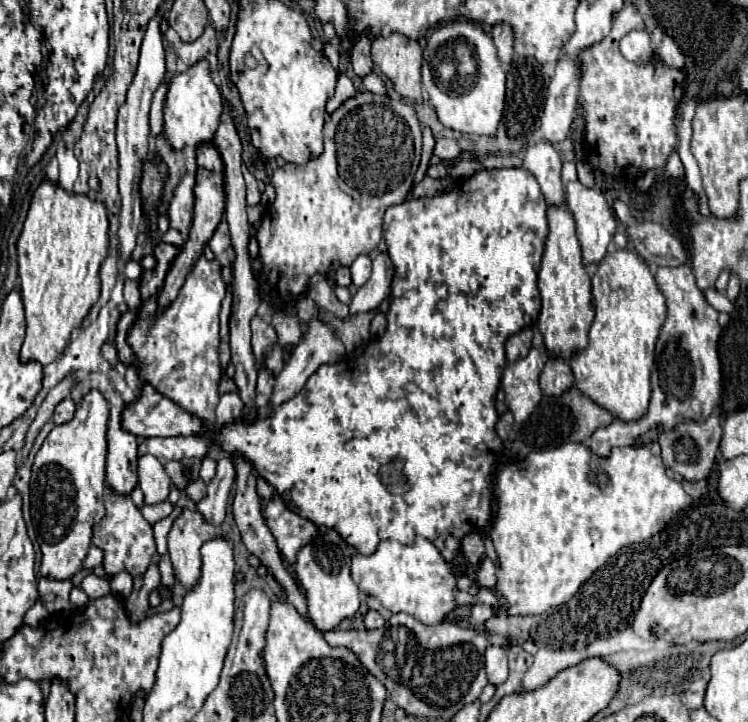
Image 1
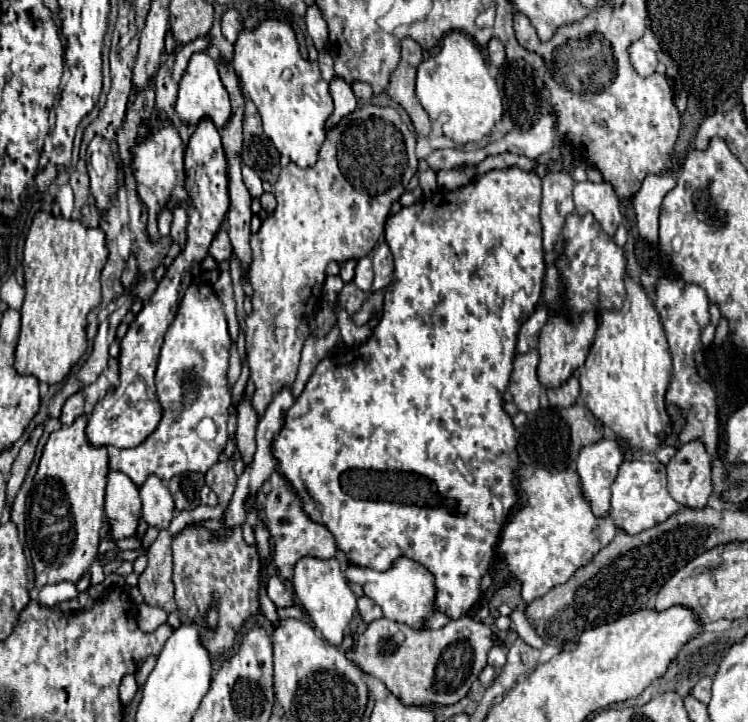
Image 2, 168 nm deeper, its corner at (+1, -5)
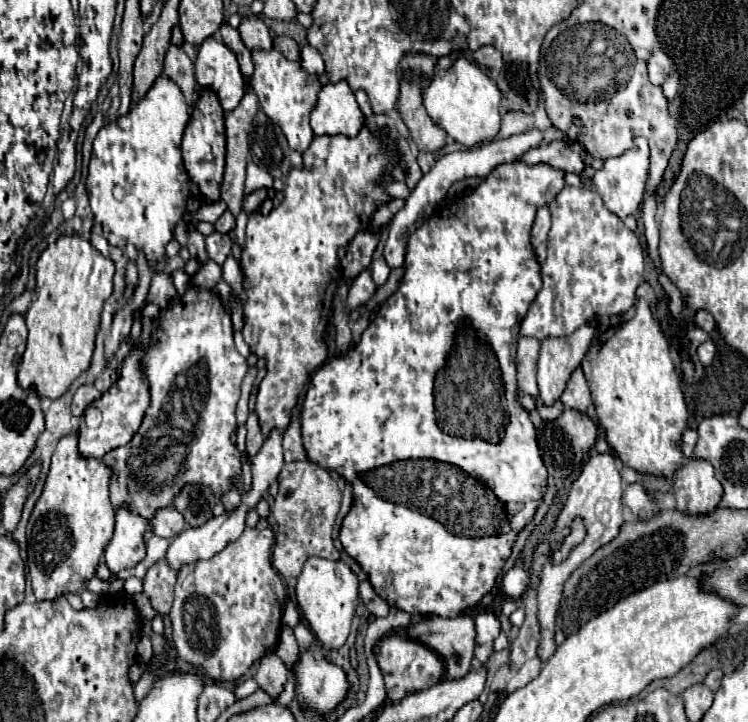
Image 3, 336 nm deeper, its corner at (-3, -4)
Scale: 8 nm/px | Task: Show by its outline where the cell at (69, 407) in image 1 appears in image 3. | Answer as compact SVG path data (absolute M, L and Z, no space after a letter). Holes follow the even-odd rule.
M83 385L83 387L79 387L79 389L75 391L75 395L73 395L73 405L71 405L73 415L81 417L83 411L87 409L87 405L93 403L95 399L99 399L99 397L101 397L101 393L99 393L93 385Z

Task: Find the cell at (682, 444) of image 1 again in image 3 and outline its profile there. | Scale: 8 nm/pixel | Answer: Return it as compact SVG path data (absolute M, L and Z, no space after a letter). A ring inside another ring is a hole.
M691 459L675 473L673 495L681 513L707 515L719 507L723 487L715 479L711 463Z

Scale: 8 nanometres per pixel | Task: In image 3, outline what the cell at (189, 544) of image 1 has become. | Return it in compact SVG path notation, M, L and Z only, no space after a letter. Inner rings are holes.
M245 527L245 531L241 533L239 539L227 543L227 547L217 553L215 557L211 557L209 561L197 561L195 565L185 565L179 575L177 575L177 585L175 585L175 601L173 601L173 607L171 607L171 625L173 625L173 643L175 643L175 649L179 653L179 657L187 663L191 663L193 667L201 669L205 675L209 675L211 679L215 681L235 681L239 677L243 677L251 665L255 661L259 661L263 655L275 651L277 647L277 639L279 639L279 629L281 629L281 607L283 607L283 601L287 597L287 591L285 591L285 585L281 583L281 577L277 575L277 571L273 569L271 565L271 547L273 547L273 531L269 527L265 527L263 531L259 531L257 527Z

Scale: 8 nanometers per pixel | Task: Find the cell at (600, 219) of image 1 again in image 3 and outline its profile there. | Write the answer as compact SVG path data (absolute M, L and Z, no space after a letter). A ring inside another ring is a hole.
M635 137L633 141L635 141L635 149L629 149L619 157L607 157L603 161L603 167L593 177L593 185L597 193L603 197L609 211L619 215L621 219L639 211L641 201L645 197L645 183L649 177L649 145L641 137Z

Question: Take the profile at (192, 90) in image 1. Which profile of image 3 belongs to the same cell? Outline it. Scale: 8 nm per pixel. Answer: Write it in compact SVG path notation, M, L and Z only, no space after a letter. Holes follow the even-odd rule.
M215 37L205 39L199 47L195 77L201 89L215 89L225 111L233 111L245 95L245 79L235 53Z

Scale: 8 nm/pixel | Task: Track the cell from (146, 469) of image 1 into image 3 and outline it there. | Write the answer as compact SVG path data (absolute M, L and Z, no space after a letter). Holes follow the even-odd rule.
M165 507L157 511L157 515L151 519L151 525L155 535L173 539L185 529L185 519L181 519L181 513L175 507Z

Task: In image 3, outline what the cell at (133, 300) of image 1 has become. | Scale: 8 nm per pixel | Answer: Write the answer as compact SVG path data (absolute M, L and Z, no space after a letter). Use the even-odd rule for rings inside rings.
M157 271L157 273L153 275L147 301L149 301L149 303L155 303L159 309L167 309L169 303L171 303L175 297L177 297L177 291L175 291L175 285L173 285L171 273L167 273L167 271Z

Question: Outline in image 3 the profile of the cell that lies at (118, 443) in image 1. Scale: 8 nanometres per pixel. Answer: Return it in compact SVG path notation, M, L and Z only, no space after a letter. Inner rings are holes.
M121 507L115 515L115 533L105 549L105 563L111 573L135 567L145 557L143 533L147 521L131 513L129 507Z

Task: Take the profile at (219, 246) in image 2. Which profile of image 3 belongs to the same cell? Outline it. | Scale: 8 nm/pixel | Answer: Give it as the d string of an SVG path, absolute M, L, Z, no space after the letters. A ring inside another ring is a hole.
M215 231L215 233L211 233L209 237L205 237L205 243L207 243L209 259L213 259L215 263L223 265L223 261L225 261L227 255L231 253L231 237Z

